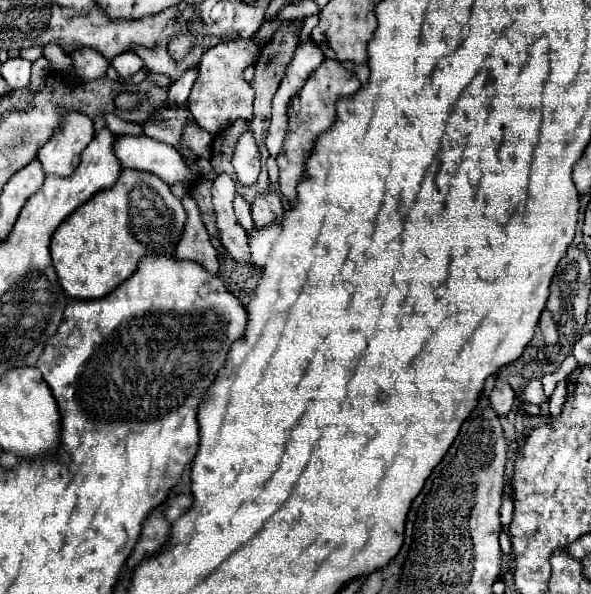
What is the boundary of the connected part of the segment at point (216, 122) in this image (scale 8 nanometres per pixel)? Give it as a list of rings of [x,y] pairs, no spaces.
[[[229,40],[209,48],[205,58],[201,58],[199,78],[193,84],[189,96],[189,110],[195,116],[197,124],[209,134],[217,134],[237,120],[241,100],[245,100],[251,92],[251,86],[243,78],[243,70],[257,62],[259,50],[261,48],[257,46],[255,40]]]

